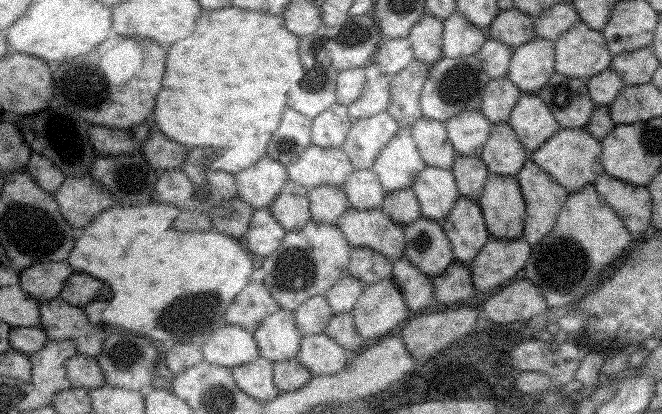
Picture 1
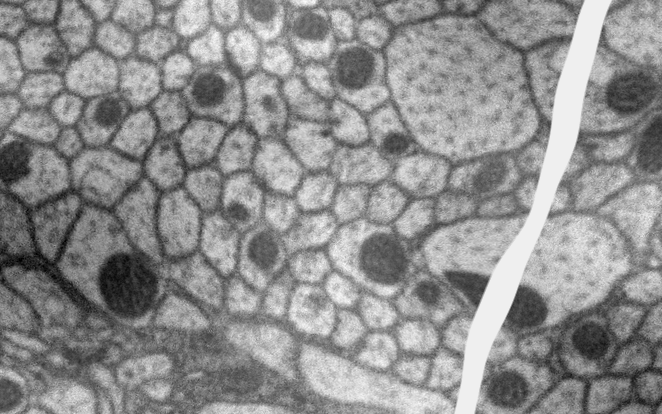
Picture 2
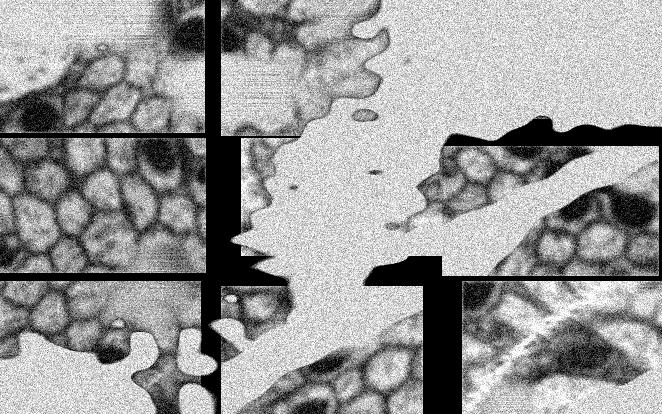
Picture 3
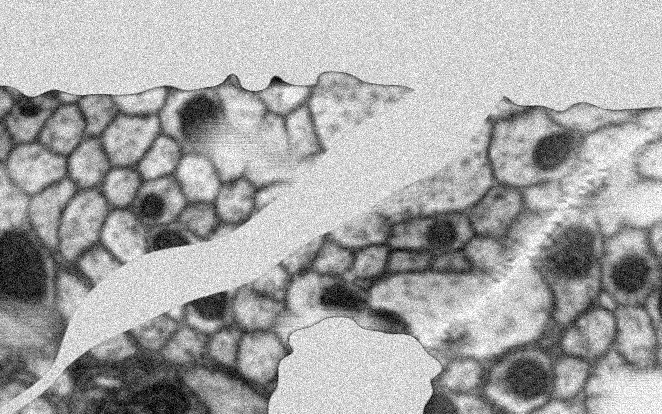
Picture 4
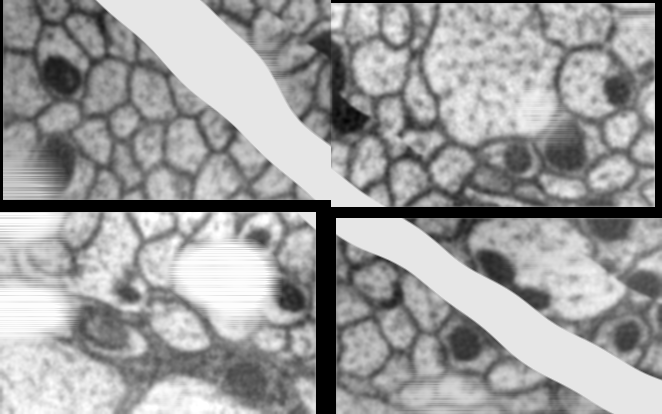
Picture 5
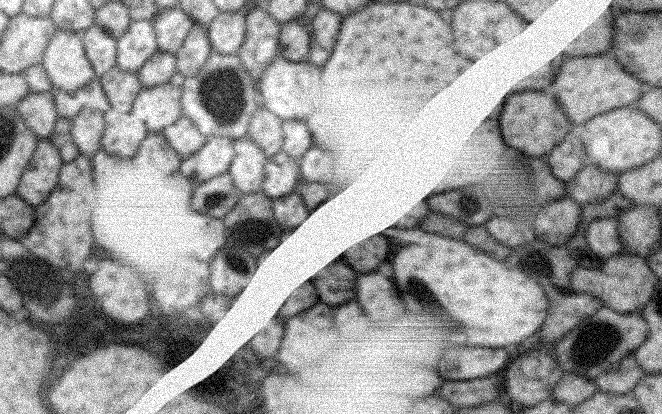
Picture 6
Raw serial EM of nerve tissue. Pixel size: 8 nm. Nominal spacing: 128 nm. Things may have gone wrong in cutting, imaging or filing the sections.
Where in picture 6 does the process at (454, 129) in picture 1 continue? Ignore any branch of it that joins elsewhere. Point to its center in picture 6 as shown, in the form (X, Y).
(154, 110)

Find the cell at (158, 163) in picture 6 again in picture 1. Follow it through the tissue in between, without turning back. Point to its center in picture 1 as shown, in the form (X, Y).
(503, 153)

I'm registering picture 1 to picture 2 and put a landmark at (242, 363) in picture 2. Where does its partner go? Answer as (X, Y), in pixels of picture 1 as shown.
(453, 361)

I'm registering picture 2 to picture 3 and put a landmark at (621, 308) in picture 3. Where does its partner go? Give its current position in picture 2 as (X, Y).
(258, 317)

